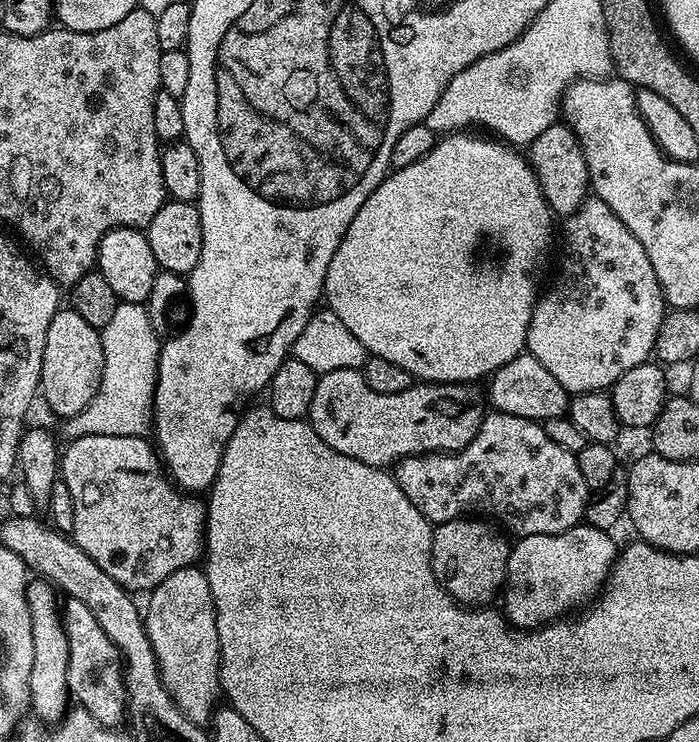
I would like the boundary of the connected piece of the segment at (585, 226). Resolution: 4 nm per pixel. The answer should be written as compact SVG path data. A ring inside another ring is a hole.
M594 194L589 195L588 199L582 202L582 206L578 206L578 210L574 210L567 216L563 223L564 249L560 252L560 269L556 272L556 281L553 282L552 289L545 296L543 293L534 306L528 327L526 352L542 362L543 366L554 374L554 378L558 378L558 382L562 382L562 386L568 393L603 392L611 389L612 385L618 382L618 378L622 378L622 374L626 374L626 370L634 370L634 366L649 363L656 347L658 330L664 321L666 311L664 295L660 289L658 274L654 274L654 266L650 266L650 258L646 258L646 250L642 246L642 242L638 242L638 238L634 238L634 234L630 234L630 230L626 230L622 218L618 218L618 214L614 214L614 210L610 210L610 206L606 206L606 202L602 202Z

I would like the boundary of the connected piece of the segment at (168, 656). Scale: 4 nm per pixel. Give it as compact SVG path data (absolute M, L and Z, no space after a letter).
M200 566L174 570L170 578L151 589L148 598L148 609L142 612L144 629L158 662L162 686L190 722L207 725L217 707L216 699L222 696L218 622L208 577Z

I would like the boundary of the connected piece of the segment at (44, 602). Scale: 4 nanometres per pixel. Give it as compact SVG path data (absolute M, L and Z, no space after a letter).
M36 578L28 585L25 592L29 603L31 633L34 642L34 664L31 667L29 692L31 715L35 719L51 726L64 719L64 713L70 706L68 690L68 639L62 621L62 608L56 604L58 592L52 584L43 578Z

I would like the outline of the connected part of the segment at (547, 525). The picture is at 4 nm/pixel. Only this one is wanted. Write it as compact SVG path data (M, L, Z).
M495 410L489 411L485 415L484 420L478 426L478 434L474 434L472 441L461 452L429 452L427 456L407 456L395 465L394 475L402 494L406 494L406 498L410 498L410 502L414 502L414 506L418 506L420 513L427 520L432 521L433 525L461 518L491 518L493 521L501 520L501 522L496 522L503 525L509 533L516 532L517 537L533 536L534 534L558 534L575 528L577 524L584 520L584 507L590 499L590 490L586 486L586 478L582 478L576 471L576 453L570 450L562 450L562 446L558 446L558 442L552 441L550 434L546 434L543 423Z

